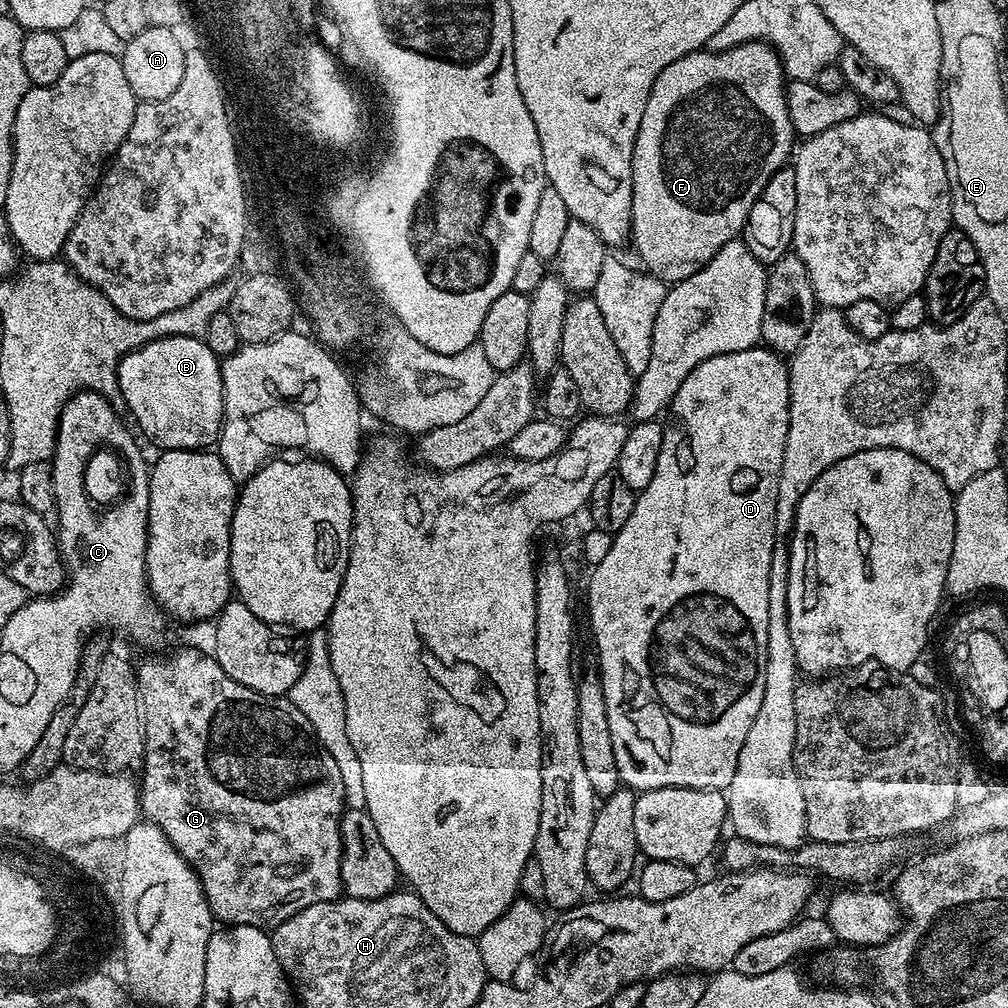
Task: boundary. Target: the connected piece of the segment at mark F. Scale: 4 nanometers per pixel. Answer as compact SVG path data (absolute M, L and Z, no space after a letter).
M751 40L745 44L739 44L728 48L725 52L701 50L690 52L687 56L678 58L670 66L658 74L654 86L650 90L650 98L646 102L646 114L642 114L642 126L636 135L636 145L632 155L632 234L631 243L636 243L636 252L645 269L651 275L659 276L665 282L685 280L690 274L694 274L697 266L706 263L714 254L724 252L729 247L732 239L743 233L745 224L748 223L748 215L754 206L754 202L766 190L766 184L779 168L789 163L794 152L794 133L790 114L788 113L788 94L786 91L786 73L784 65L780 62L780 55L771 44L763 40Z

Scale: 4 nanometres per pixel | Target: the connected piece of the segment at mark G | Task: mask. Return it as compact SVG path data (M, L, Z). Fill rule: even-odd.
M180 648L165 660L148 660L141 668L137 667L135 673L144 726L142 761L144 777L139 777L138 780L140 811L143 819L147 823L157 824L162 834L166 834L166 838L171 842L172 849L187 864L192 865L200 885L204 887L204 894L208 897L208 905L213 917L224 926L245 924L268 930L281 924L283 920L290 919L294 914L306 910L308 906L337 899L342 892L340 818L346 811L342 770L338 770L338 762L330 758L328 751L321 748L306 714L302 714L298 706L294 706L291 700L283 696L263 696L242 686L242 682L234 682L234 678L230 678L230 674L226 674L222 666L218 666L215 655L200 656L196 648Z

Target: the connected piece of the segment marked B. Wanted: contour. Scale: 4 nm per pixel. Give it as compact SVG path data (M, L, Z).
M164 336L161 340L149 340L120 359L116 371L119 395L124 395L137 426L157 444L157 449L208 450L219 441L220 430L224 426L221 363L221 357L213 353L203 339L195 336Z

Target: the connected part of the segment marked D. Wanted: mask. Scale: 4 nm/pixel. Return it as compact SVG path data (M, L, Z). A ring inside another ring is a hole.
M757 346L738 350L730 354L718 354L714 358L706 358L692 371L678 386L676 397L672 399L672 425L669 423L664 429L662 454L658 454L658 466L654 470L654 478L650 478L650 486L638 493L634 502L634 514L626 521L622 530L615 532L610 550L606 558L598 562L591 569L592 577L588 580L588 620L592 623L592 636L596 639L596 652L600 655L600 685L606 698L608 717L610 718L610 742L614 742L614 762L618 762L618 774L621 781L633 790L647 790L650 788L714 788L727 789L728 783L734 778L734 770L738 766L738 754L742 750L742 742L746 742L746 734L750 734L750 726L754 726L754 717L758 714L758 706L762 706L762 690L766 686L766 618L768 617L768 587L770 586L770 558L774 554L777 542L776 535L776 503L778 502L778 478L782 470L782 458L786 446L788 433L788 364L777 353L767 346Z

